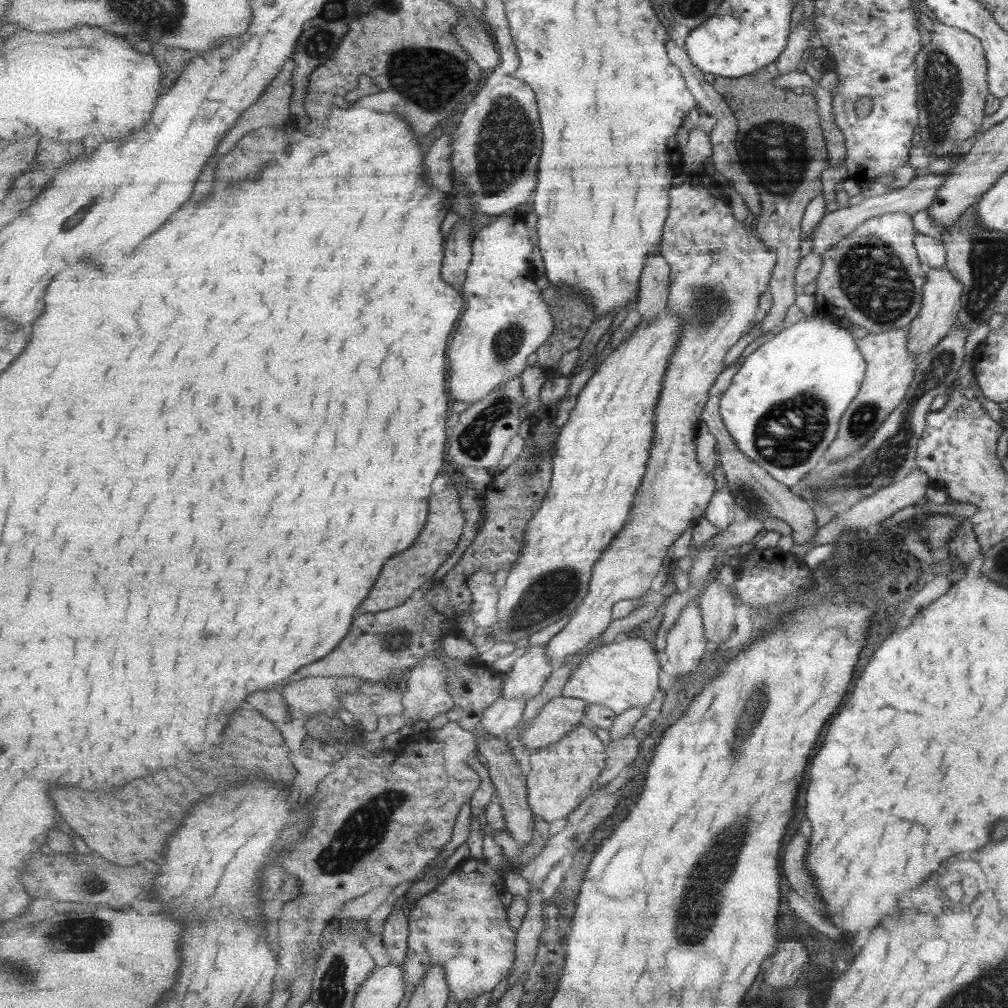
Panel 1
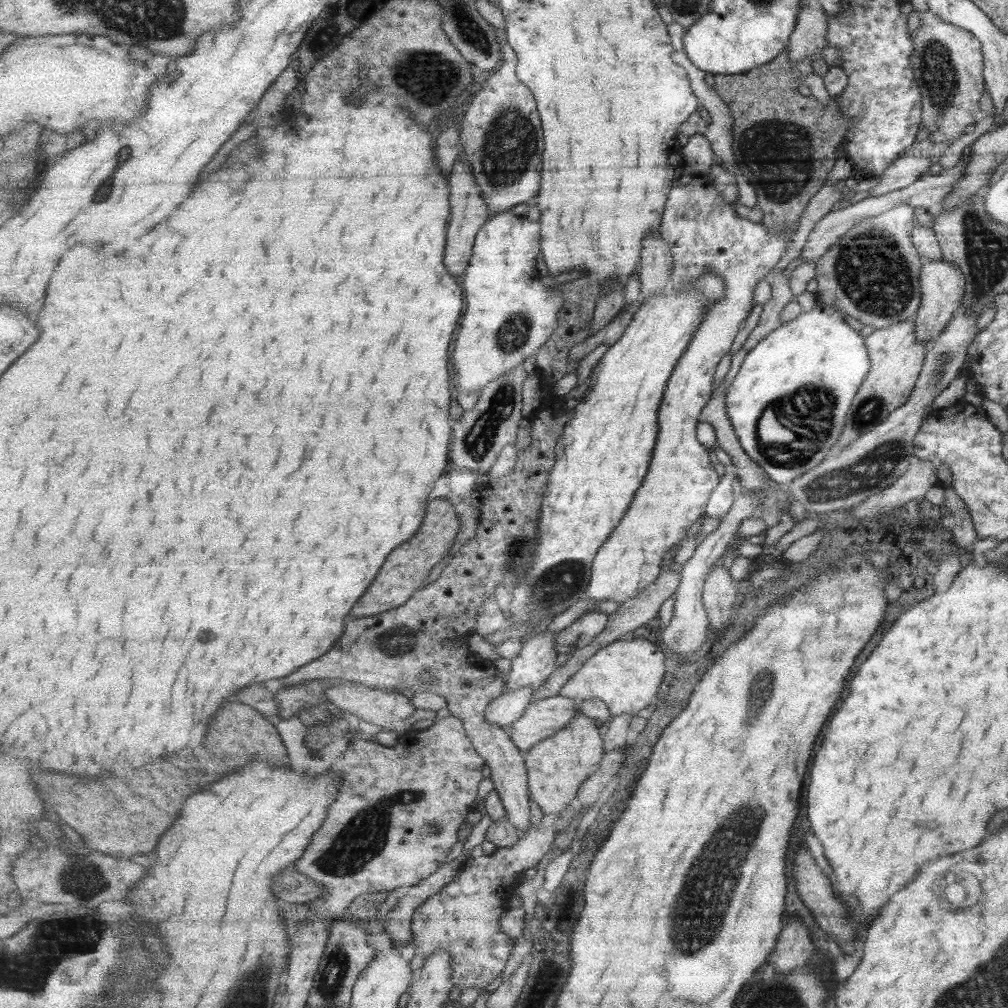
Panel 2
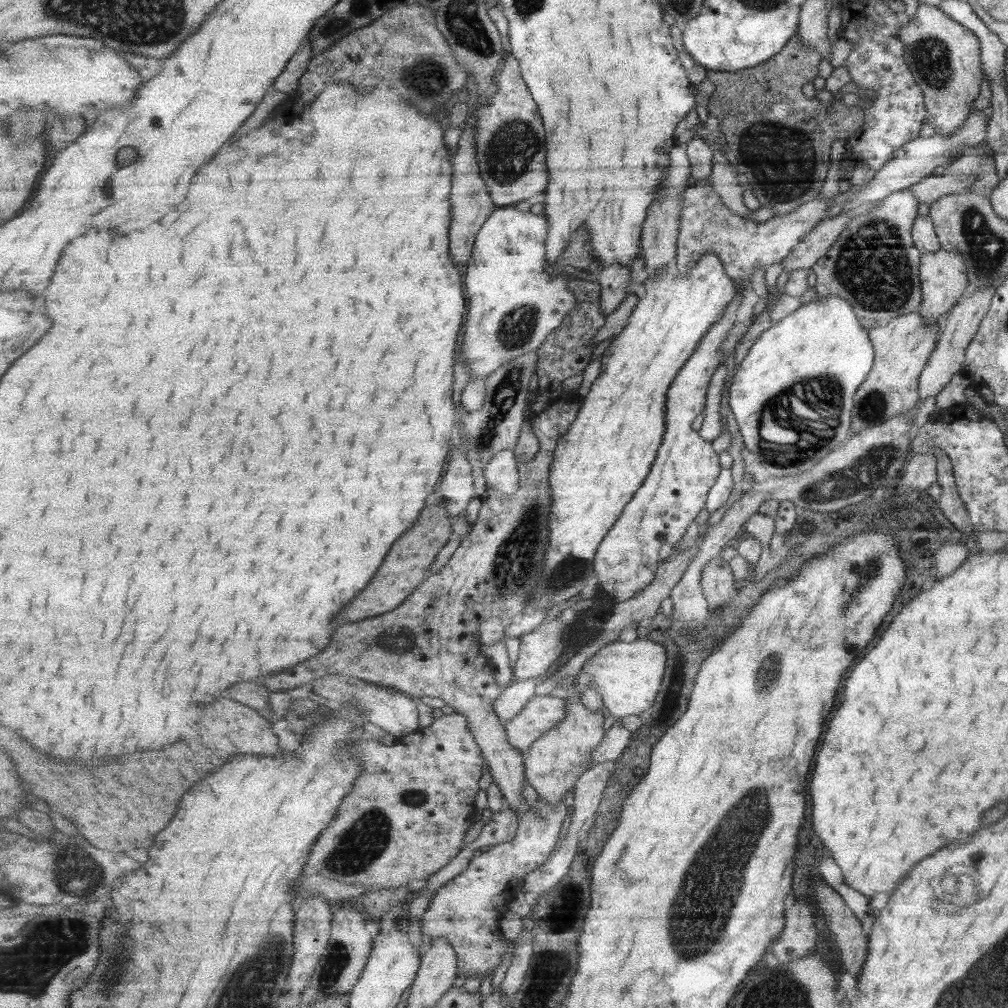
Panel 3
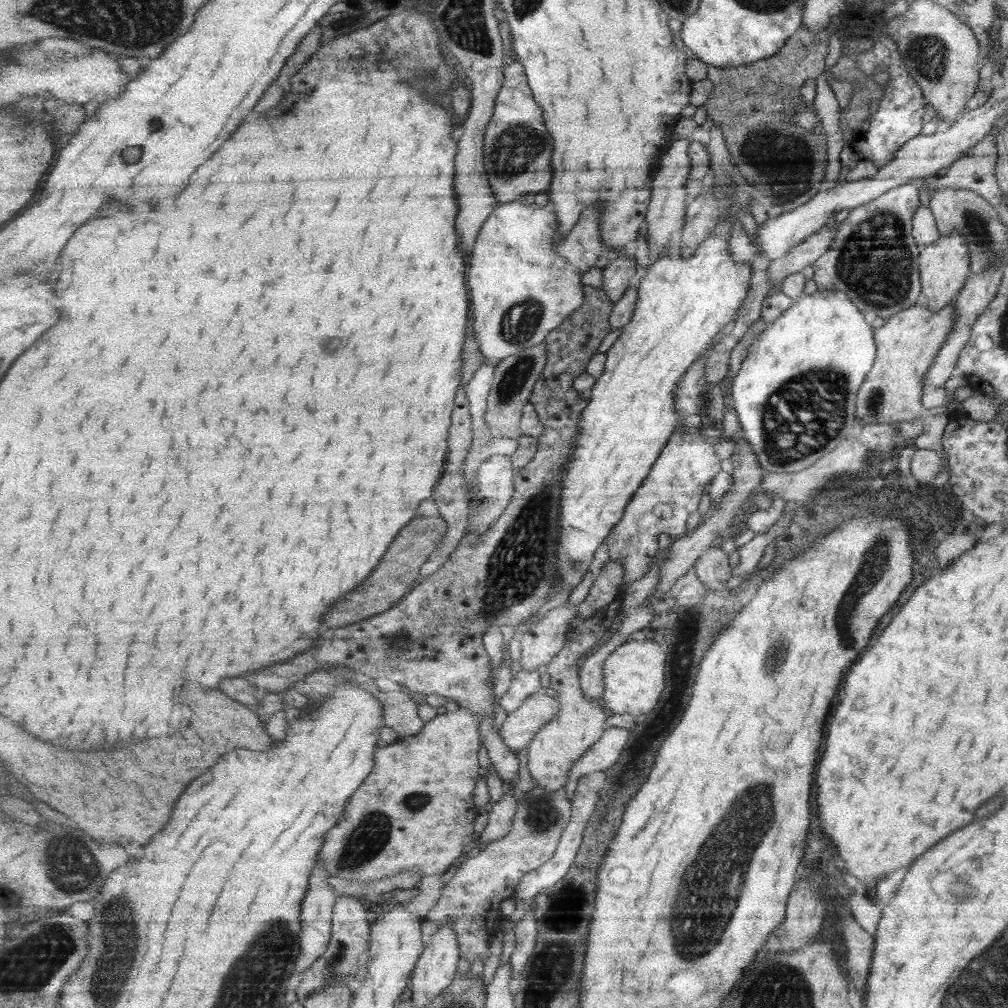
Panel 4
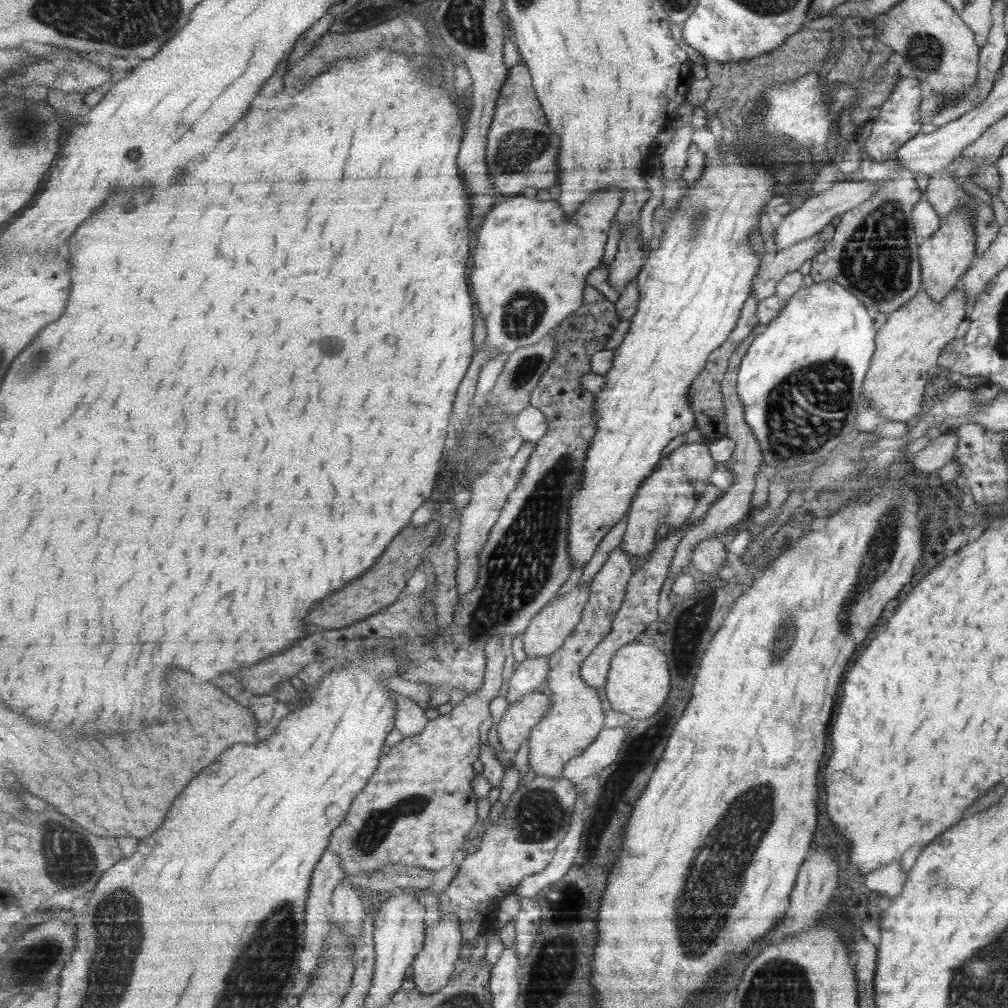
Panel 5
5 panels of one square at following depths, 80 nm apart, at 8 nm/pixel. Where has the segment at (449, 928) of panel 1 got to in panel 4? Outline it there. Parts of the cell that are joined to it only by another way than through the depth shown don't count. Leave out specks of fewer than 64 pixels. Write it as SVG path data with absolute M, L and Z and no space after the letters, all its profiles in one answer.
M535 783L535 787L530 791L519 792L518 798L518 811L507 837L481 847L478 855L469 857L461 863L461 867L442 888L436 905L425 916L437 929L450 926L458 934L462 957L469 963L480 959L484 963L491 956L491 938L499 926L499 918L503 918L502 902L516 895L518 884L527 873L545 865L555 856L562 841L563 831L570 824L573 803L572 796L567 794L565 786L561 790L551 792Z

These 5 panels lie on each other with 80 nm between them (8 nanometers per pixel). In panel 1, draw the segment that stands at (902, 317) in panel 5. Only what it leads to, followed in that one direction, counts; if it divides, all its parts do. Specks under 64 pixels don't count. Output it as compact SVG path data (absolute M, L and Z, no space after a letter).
M907 327L892 328L877 334L867 333L854 340L866 364L864 377L856 395L839 420L839 438L835 438L835 442L831 442L831 450L823 454L825 462L835 462L859 450L871 438L883 419L903 400L917 362L917 355L906 351L906 334Z

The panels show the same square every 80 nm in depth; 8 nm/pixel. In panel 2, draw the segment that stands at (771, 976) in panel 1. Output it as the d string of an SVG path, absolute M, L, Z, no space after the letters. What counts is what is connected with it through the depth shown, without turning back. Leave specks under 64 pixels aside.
M791 918L787 926L787 930L778 934L776 942L779 948L775 946L775 954L771 956L771 962L775 964L775 972L781 974L791 972L791 968L803 966L813 952L807 927L796 918Z

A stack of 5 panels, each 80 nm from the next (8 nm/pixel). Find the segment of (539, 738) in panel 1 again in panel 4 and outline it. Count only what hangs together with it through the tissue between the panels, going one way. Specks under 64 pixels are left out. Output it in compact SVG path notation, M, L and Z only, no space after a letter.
M540 691L527 698L517 710L509 714L502 723L500 733L511 747L519 752L527 750L535 735L558 715L560 703Z

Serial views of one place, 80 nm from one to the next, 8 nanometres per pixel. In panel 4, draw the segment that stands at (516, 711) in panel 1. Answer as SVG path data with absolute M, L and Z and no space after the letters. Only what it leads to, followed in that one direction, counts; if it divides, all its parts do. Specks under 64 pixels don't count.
M520 670L512 680L511 688L501 697L500 704L508 714L517 710L527 698L542 691L541 670Z

